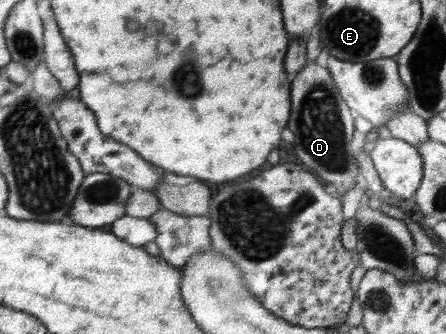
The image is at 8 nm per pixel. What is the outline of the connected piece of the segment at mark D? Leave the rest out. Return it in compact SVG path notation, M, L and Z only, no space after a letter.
M315 60L292 82L290 104L292 114L288 118L288 128L294 132L294 154L307 172L328 182L332 194L342 200L349 190L361 183L361 168L356 162L356 153L350 147L356 117L342 101L330 72L318 66Z

